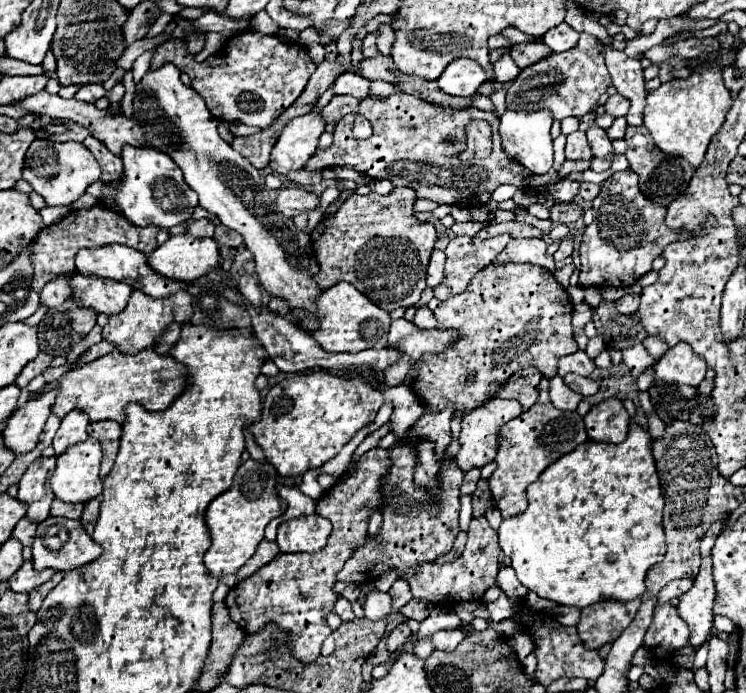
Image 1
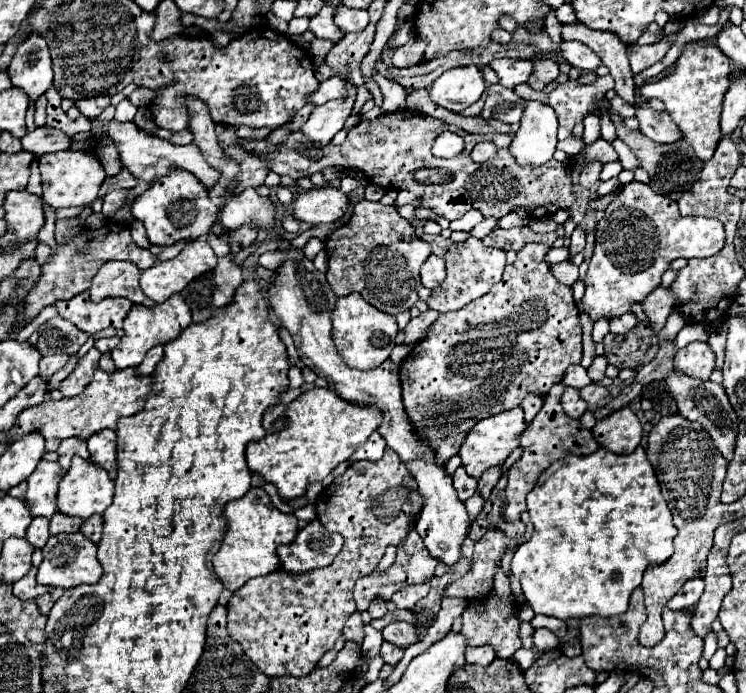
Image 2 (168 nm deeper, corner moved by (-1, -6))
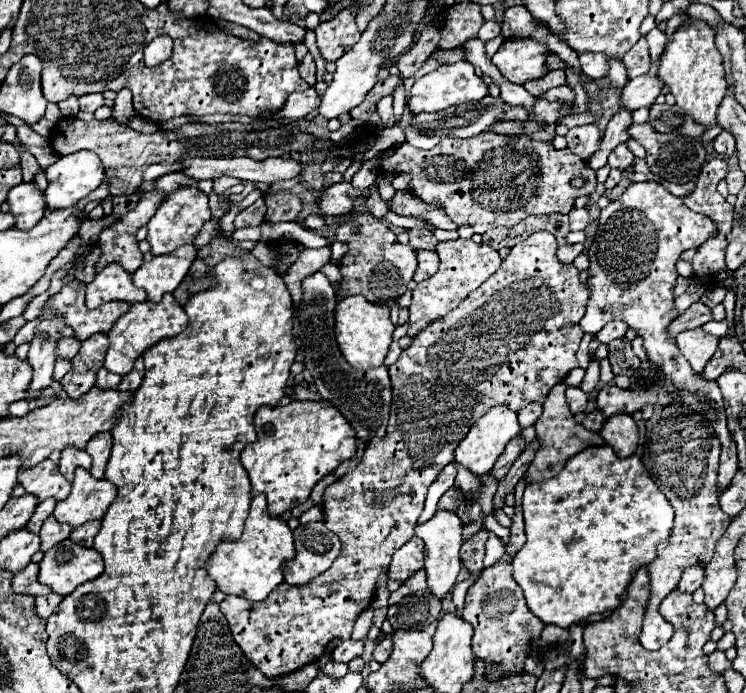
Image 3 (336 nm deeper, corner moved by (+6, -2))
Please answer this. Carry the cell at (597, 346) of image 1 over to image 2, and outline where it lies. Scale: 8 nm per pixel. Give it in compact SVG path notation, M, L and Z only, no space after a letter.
M597 356L597 358L593 360L593 364L589 366L589 378L591 378L593 382L603 380L603 378L605 378L605 368L607 368L607 358L605 358L605 356Z

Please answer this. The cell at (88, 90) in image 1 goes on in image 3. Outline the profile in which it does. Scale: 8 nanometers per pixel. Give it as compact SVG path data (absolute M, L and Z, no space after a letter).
M84 94L78 98L80 110L84 112L96 112L100 106L104 106L104 96L102 94Z

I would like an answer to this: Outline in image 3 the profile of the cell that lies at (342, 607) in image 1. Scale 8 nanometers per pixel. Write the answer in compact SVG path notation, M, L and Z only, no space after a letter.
M352 638L342 640L334 648L334 652L332 652L332 660L336 660L336 662L348 662L354 656L360 656L362 654L362 646L364 646L364 640L352 640Z

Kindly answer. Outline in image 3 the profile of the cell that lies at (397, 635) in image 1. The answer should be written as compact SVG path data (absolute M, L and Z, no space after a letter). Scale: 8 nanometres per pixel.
M384 638L384 640L374 648L374 660L382 664L382 662L386 662L386 660L388 660L390 652L392 652L392 642L390 642L388 638Z

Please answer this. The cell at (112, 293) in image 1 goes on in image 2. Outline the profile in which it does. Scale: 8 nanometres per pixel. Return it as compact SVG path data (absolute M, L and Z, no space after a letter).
M81 292L71 300L55 304L57 314L69 322L73 322L79 330L87 334L95 334L103 328L119 330L127 312L131 310L131 300L123 298L105 298L103 302L95 304L89 298L89 292Z

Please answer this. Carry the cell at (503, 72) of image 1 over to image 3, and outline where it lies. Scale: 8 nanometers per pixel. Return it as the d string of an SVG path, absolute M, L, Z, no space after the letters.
M508 38L500 50L492 56L492 62L494 66L502 72L504 78L508 78L510 82L514 84L524 84L526 80L534 80L534 78L540 78L544 76L548 70L544 68L544 56L548 54L550 50L544 46L544 44L538 44L530 38Z

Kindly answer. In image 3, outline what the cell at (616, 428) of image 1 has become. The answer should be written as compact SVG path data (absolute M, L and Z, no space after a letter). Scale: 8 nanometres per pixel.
M614 414L604 420L604 426L600 430L600 436L612 450L626 458L636 452L638 446L638 428L630 414Z

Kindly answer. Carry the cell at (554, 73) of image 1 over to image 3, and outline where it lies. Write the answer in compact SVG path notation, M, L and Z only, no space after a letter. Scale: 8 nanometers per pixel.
M484 96L482 100L476 102L466 102L460 104L456 108L448 108L446 112L436 112L436 114L418 114L414 120L414 126L406 132L406 140L416 146L416 148L432 148L440 142L442 136L454 136L454 138L468 138L468 136L476 136L480 132L484 132L490 124L502 120L504 116L504 106L506 102L500 96Z

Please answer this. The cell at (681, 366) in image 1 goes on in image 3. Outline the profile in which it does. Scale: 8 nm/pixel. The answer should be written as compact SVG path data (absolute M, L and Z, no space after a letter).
M694 328L694 330L680 332L676 336L676 344L680 348L680 354L694 368L694 372L702 374L704 366L712 358L712 352L716 352L718 348L718 338L706 334L702 328Z

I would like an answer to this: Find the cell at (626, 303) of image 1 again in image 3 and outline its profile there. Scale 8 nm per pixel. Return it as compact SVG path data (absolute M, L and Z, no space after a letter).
M610 320L610 322L596 334L596 338L598 338L602 344L608 344L608 342L612 342L612 340L616 340L616 338L622 338L622 336L626 334L626 330L628 330L628 326L626 326L622 320Z

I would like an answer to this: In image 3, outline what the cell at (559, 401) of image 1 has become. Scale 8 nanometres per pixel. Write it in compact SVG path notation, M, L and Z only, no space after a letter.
M568 386L568 388L566 388L566 400L568 400L570 412L572 412L572 414L578 414L578 412L584 412L586 402L588 402L588 394L584 394L580 388Z

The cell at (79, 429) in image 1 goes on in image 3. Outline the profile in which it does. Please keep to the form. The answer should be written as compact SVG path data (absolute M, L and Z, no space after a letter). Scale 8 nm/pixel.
M68 446L62 450L62 456L60 456L60 472L72 482L72 476L74 476L74 470L82 466L82 468L90 468L92 466L92 458L88 456L86 450L78 450L74 446Z

